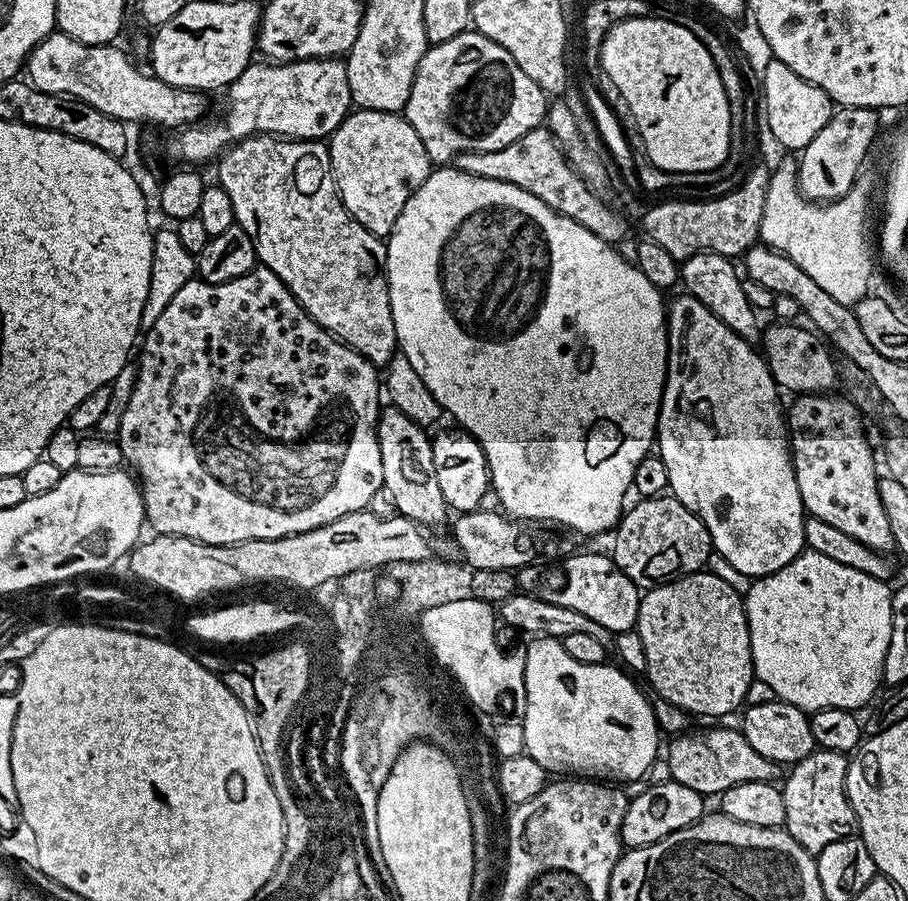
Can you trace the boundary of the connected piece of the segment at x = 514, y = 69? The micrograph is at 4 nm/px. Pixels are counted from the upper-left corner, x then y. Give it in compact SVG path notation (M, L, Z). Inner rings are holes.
M469 30L458 34L458 38L450 38L450 42L431 45L425 52L416 68L410 98L402 115L414 126L418 138L422 138L422 146L426 146L426 154L433 165L448 166L460 152L502 150L502 146L510 146L510 142L522 138L522 134L541 127L549 103L549 97L536 85L534 78L529 78L498 42Z

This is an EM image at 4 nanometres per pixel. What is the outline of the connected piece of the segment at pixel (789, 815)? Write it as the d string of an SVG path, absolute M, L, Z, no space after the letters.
M825 748L811 752L806 758L791 765L788 777L783 777L782 791L786 802L786 818L783 827L802 846L813 854L826 850L830 842L853 835L857 831L856 815L848 801L846 776L849 757L842 752Z

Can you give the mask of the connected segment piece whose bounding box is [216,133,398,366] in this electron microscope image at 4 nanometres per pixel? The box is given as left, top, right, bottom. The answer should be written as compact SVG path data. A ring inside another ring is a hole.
M257 133L226 148L217 159L216 166L218 166L217 183L226 190L230 202L233 203L236 223L246 231L246 234L249 234L250 240L254 242L257 261L274 273L290 289L297 302L303 306L303 309L327 332L331 333L337 340L350 345L356 352L363 354L372 364L387 366L398 352L394 318L392 317L390 298L388 297L388 246L381 237L374 235L373 232L366 230L364 226L353 220L346 210L336 189L336 180L333 178L332 172L332 160L329 157L327 145L323 141L289 140L283 137L271 136L268 133Z

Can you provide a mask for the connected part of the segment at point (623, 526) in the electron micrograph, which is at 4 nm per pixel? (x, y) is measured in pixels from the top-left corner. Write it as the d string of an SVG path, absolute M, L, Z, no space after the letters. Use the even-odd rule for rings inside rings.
M671 494L649 496L635 501L637 504L627 509L621 515L619 524L614 529L616 537L612 540L610 555L613 562L620 567L622 574L630 578L636 587L641 590L655 588L658 584L669 584L672 580L680 580L684 576L690 576L693 572L701 571L707 565L708 559L714 551L712 539L706 530L706 526L697 518L695 512L691 512L682 502L678 502Z

